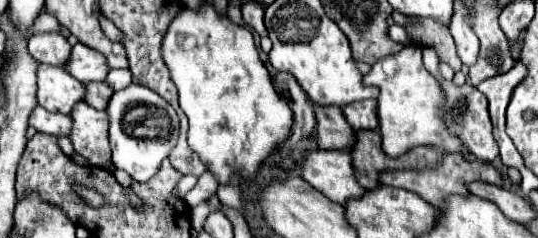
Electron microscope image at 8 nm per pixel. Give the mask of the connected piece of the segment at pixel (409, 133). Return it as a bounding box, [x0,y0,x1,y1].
[364,46,462,158]

